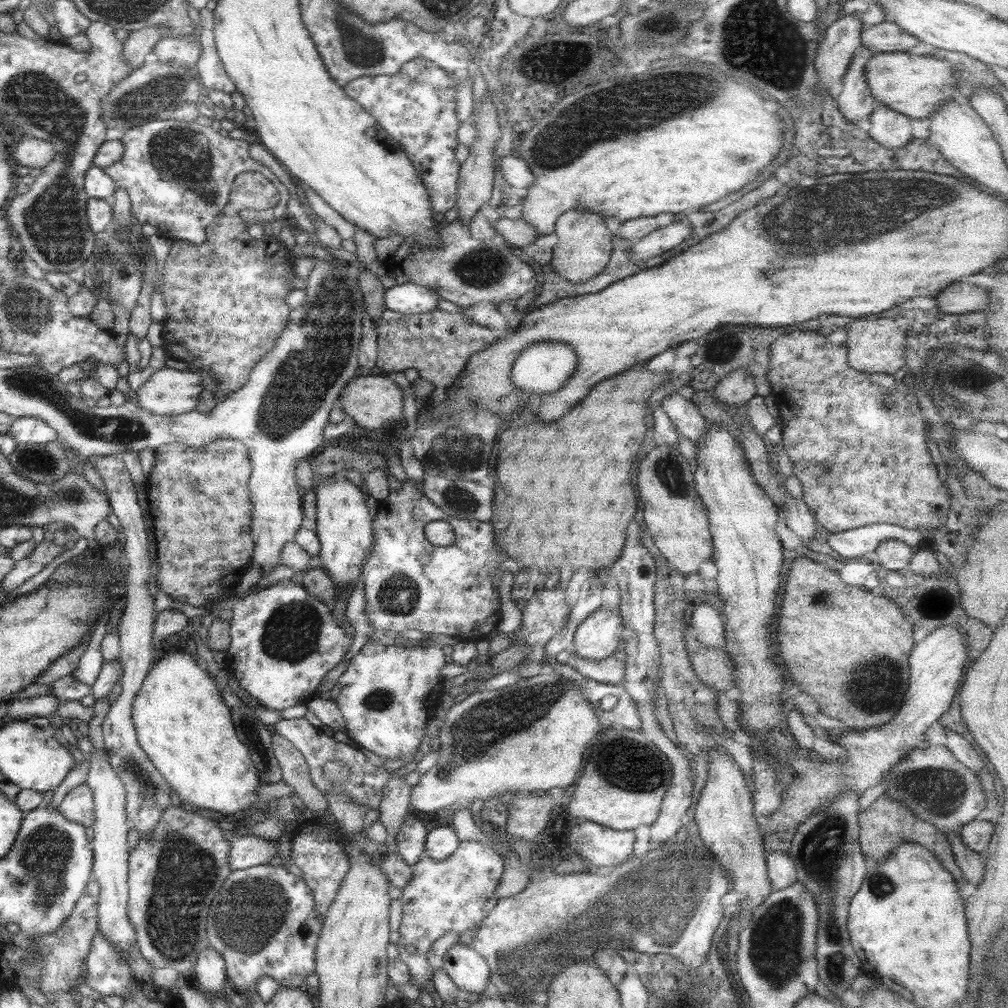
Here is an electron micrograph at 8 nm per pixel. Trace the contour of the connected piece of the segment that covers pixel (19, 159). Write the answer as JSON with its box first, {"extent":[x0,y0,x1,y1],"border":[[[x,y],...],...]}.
{"extent":[10,138,56,168],"border":[[[22,138],[16,148],[12,148],[10,156],[16,160],[17,166],[27,168],[44,168],[56,154],[54,145],[38,138]]]}

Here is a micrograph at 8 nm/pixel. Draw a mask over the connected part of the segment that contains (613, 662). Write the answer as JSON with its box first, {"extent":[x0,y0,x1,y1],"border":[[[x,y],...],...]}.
{"extent":[571,651,625,685],"border":[[[571,651],[571,655],[571,668],[583,677],[608,685],[622,684],[625,674],[625,662],[616,658],[602,659],[598,662],[594,659],[586,659],[573,651]]]}

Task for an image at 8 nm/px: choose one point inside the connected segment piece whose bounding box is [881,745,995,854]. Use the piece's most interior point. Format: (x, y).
(929, 782)

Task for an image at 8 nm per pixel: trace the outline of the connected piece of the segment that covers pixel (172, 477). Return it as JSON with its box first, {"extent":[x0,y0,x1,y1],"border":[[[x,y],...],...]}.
{"extent":[145,438,254,608],"border":[[[222,438],[198,449],[179,441],[168,443],[159,446],[155,454],[156,464],[147,477],[145,491],[156,540],[159,570],[155,579],[158,588],[178,604],[207,608],[219,606],[223,599],[234,594],[234,588],[245,574],[246,566],[251,564],[254,552],[248,488],[252,464],[248,450],[238,440]]]}

